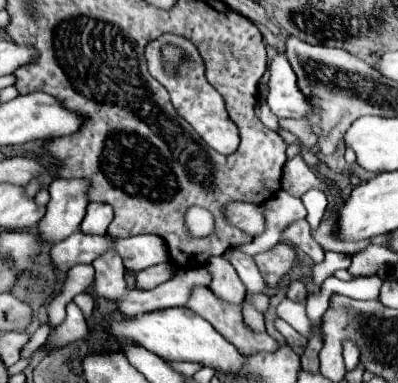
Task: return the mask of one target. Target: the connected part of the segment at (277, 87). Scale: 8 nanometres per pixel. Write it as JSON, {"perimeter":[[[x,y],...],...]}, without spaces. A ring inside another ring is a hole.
{"perimeter":[[[278,51],[270,65],[270,81],[268,81],[268,107],[276,117],[292,117],[302,119],[316,109],[308,103],[304,95],[300,95],[296,87],[296,75],[282,51]]]}

